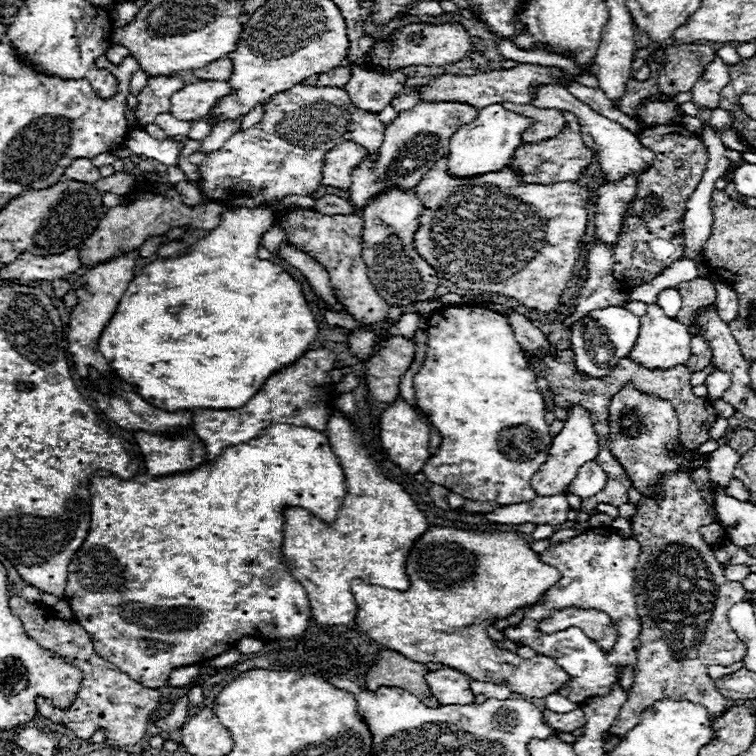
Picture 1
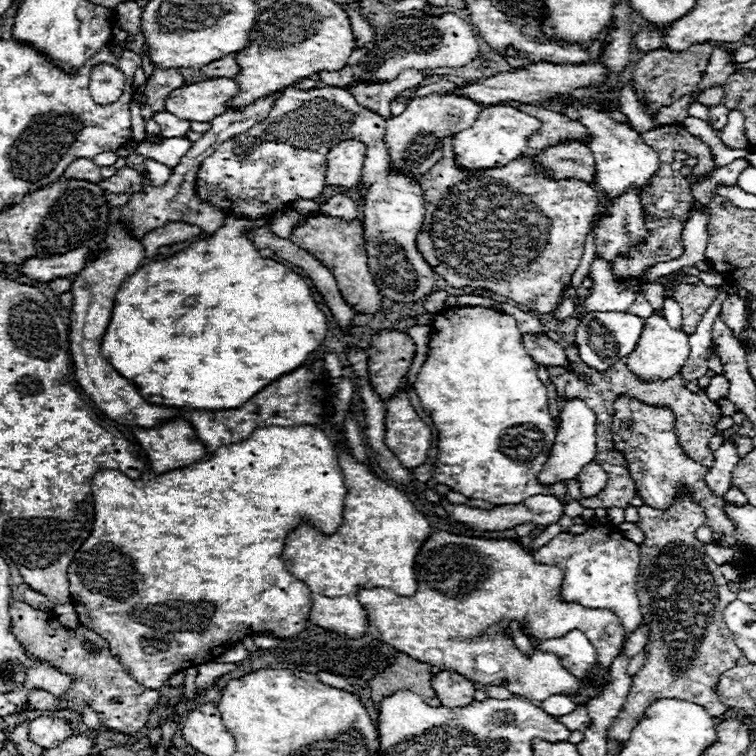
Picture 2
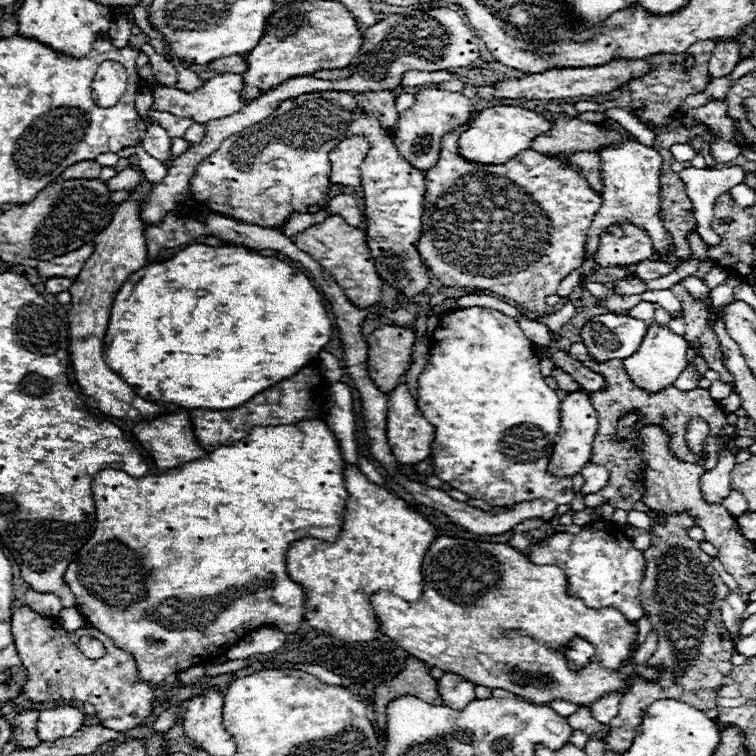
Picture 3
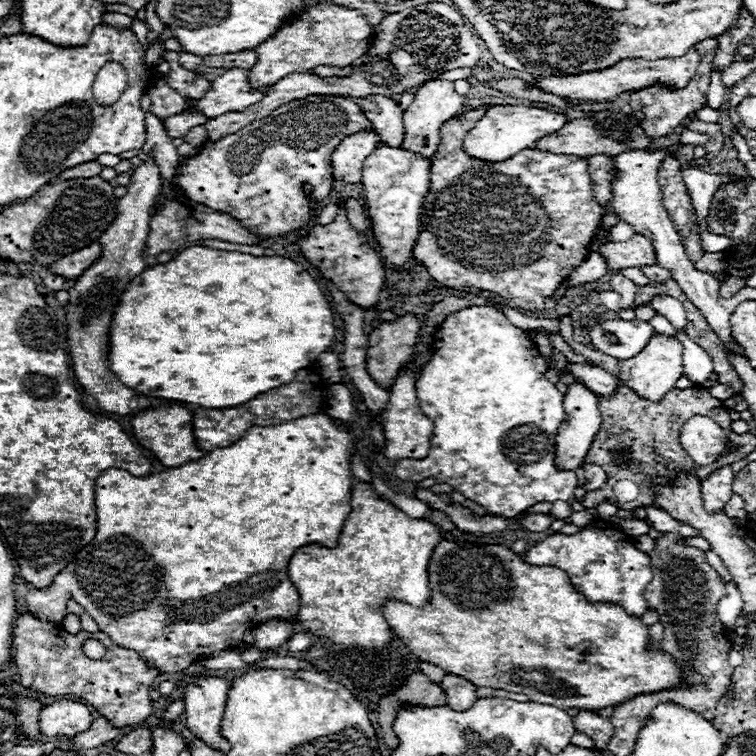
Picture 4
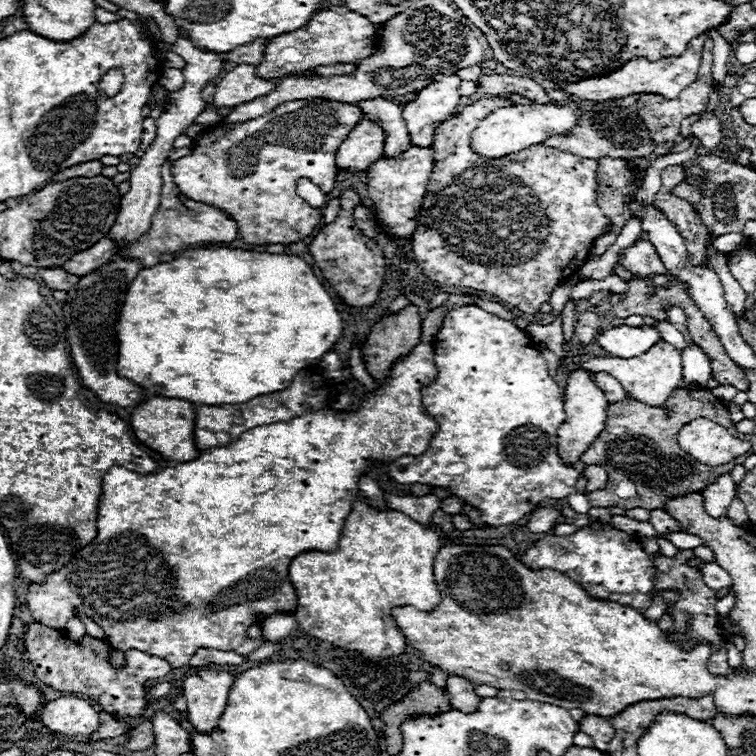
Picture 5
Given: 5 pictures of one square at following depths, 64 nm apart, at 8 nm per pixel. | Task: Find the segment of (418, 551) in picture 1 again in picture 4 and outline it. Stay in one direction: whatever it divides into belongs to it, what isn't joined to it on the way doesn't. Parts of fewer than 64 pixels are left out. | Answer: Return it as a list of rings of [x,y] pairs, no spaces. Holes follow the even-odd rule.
[[[442,540],[428,564],[428,572],[430,572],[430,588],[432,588],[432,602],[424,608],[414,608],[408,606],[406,602],[392,602],[388,600],[384,604],[384,616],[388,620],[388,624],[392,624],[392,632],[396,632],[396,636],[424,662],[430,662],[434,666],[440,666],[442,670],[446,670],[448,674],[456,674],[462,676],[466,680],[470,680],[474,686],[490,686],[494,690],[508,690],[508,692],[520,692],[526,694],[530,700],[540,700],[542,704],[556,704],[558,708],[580,708],[580,710],[602,710],[608,706],[618,706],[638,694],[652,694],[652,692],[660,692],[660,690],[672,690],[680,684],[704,684],[704,676],[700,676],[694,668],[690,666],[682,666],[678,664],[670,654],[666,654],[660,646],[656,646],[654,650],[648,650],[648,626],[638,618],[628,614],[624,608],[620,608],[618,604],[608,604],[608,602],[596,602],[590,604],[586,600],[586,596],[582,592],[578,592],[574,588],[574,584],[570,582],[570,578],[566,576],[564,570],[552,568],[552,566],[530,566],[524,560],[520,560],[520,556],[516,556],[510,548],[500,546],[500,544],[470,544],[470,542],[448,542]],[[482,604],[496,604],[496,606],[482,606]],[[584,650],[590,650],[590,654],[584,658]]]

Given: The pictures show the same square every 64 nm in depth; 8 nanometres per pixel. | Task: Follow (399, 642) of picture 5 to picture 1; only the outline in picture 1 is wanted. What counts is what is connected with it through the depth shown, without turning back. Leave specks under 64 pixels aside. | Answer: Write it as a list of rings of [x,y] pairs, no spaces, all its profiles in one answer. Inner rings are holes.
[[[332,416],[328,420],[326,434],[330,438],[330,446],[334,454],[338,456],[344,476],[346,476],[346,498],[338,512],[338,520],[334,524],[324,524],[316,516],[312,516],[308,510],[292,508],[286,510],[286,528],[284,528],[284,542],[282,542],[282,554],[290,562],[290,574],[306,588],[310,606],[312,606],[312,618],[326,626],[354,626],[356,620],[356,602],[352,596],[350,582],[354,578],[364,580],[366,584],[378,584],[392,590],[408,590],[408,574],[406,574],[406,558],[414,546],[414,542],[428,530],[428,520],[422,510],[416,508],[410,494],[396,482],[388,480],[378,466],[374,464],[372,456],[368,454],[366,446],[362,444],[360,432],[352,428],[352,424],[344,416]]]

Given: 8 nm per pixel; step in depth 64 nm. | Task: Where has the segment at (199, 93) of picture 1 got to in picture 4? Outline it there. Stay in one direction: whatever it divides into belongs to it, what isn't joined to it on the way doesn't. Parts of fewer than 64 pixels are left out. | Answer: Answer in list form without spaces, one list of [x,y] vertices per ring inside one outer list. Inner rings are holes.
[[[232,68],[220,78],[216,78],[212,82],[212,88],[204,94],[204,98],[196,102],[196,112],[206,114],[208,118],[216,118],[226,112],[238,112],[262,100],[268,88],[252,90],[248,76],[250,68]],[[154,78],[152,84],[150,84],[150,90],[148,90],[148,96],[152,100],[152,106],[150,106],[150,112],[156,116],[156,118],[166,118],[166,116],[172,116],[172,114],[182,114],[184,108],[188,108],[186,104],[186,98],[182,98],[180,94],[176,94],[164,80],[160,78]]]

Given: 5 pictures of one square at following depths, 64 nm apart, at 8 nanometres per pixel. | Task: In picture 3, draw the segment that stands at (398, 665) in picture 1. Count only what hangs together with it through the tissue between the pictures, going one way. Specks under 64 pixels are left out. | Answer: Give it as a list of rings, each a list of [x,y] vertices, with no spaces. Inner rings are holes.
[[[408,658],[406,668],[398,676],[376,688],[374,712],[380,730],[386,730],[386,706],[404,694],[412,694],[428,704],[444,704],[436,680],[428,674],[428,666],[416,658]]]

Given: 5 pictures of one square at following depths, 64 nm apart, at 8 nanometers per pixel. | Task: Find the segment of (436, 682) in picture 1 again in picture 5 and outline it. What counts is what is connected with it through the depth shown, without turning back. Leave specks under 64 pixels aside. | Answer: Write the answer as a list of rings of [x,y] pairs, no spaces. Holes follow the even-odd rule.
[[[450,676],[446,682],[446,692],[450,696],[450,704],[452,708],[460,710],[460,712],[476,712],[478,704],[480,704],[480,696],[474,692],[474,684],[468,682],[466,678],[460,676]]]

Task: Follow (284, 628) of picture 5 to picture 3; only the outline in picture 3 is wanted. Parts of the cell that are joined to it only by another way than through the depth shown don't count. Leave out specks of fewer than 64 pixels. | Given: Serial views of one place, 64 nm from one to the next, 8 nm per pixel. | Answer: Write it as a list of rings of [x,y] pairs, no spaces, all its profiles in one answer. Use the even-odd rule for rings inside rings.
[[[264,626],[252,632],[252,640],[250,642],[240,642],[236,646],[232,646],[226,656],[230,660],[238,660],[238,658],[248,658],[254,654],[268,654],[268,652],[276,652],[278,648],[282,648],[288,640],[288,634],[284,634],[282,630],[274,628],[274,626]]]

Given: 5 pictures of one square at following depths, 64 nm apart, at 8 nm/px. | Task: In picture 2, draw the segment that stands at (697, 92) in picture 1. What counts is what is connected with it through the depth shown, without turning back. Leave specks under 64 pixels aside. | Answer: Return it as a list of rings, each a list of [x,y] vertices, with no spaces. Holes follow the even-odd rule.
[[[714,48],[710,62],[706,66],[706,74],[704,80],[700,82],[700,92],[708,86],[716,86],[716,84],[724,84],[728,80],[728,76],[732,76],[732,72],[736,72],[734,66],[734,50],[730,48]]]

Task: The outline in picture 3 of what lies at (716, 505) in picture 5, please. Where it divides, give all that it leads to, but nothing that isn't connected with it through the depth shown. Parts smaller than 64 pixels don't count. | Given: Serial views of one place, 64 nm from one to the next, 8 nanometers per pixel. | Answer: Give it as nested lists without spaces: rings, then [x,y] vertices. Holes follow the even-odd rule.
[[[722,452],[720,454],[720,460],[716,464],[716,468],[708,470],[702,480],[700,480],[700,488],[704,490],[704,498],[708,504],[716,504],[716,502],[722,502],[724,498],[730,496],[732,492],[732,482],[730,482],[730,472],[734,468],[734,454],[730,452]]]

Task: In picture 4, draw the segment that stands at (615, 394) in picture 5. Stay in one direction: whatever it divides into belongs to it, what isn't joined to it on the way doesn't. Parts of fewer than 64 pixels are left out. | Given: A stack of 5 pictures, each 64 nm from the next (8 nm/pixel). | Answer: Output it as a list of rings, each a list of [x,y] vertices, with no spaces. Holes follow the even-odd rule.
[[[570,364],[568,372],[574,376],[580,376],[580,380],[584,380],[584,384],[588,384],[588,388],[592,388],[594,392],[600,392],[600,396],[612,396],[618,388],[618,382],[614,380],[614,376],[610,376],[602,368]]]

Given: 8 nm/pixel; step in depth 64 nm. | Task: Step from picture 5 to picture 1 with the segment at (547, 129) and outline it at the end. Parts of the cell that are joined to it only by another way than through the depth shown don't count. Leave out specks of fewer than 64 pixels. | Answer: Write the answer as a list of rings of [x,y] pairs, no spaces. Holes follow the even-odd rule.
[[[500,104],[486,106],[478,112],[476,120],[450,138],[450,148],[448,148],[448,170],[454,176],[480,176],[484,172],[496,172],[504,168],[512,158],[516,148],[520,148],[522,142],[522,132],[532,126],[534,120],[520,116],[516,112],[510,112],[502,108]]]

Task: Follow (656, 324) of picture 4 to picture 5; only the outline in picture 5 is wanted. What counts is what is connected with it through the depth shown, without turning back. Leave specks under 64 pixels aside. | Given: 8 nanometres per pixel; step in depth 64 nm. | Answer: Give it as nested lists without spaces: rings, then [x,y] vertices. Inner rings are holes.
[[[658,322],[658,332],[660,332],[660,336],[662,336],[668,344],[672,344],[674,348],[678,348],[680,352],[688,346],[686,338],[684,338],[674,326],[670,326],[670,324],[666,324],[666,322]]]

